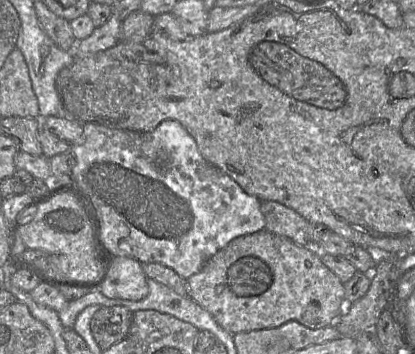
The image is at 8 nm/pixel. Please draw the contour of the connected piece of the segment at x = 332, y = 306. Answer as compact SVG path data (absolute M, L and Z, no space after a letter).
M266 229L233 239L186 281L188 297L208 311L223 329L233 335L277 328L289 321L297 321L310 329L319 329L332 325L346 308L344 284L322 262L315 247L300 246L289 238Z

